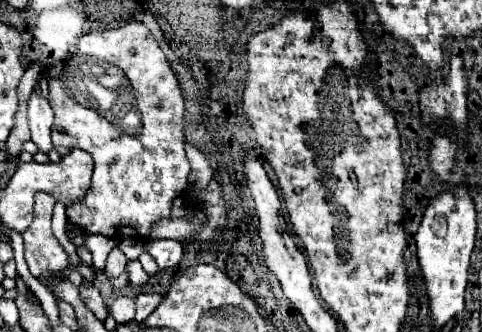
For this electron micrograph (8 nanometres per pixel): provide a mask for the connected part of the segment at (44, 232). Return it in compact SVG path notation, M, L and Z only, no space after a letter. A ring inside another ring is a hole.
M36 193L34 199L34 219L32 225L22 233L26 263L30 273L38 279L40 275L50 275L68 267L70 255L62 249L58 239L52 233L50 219L56 199L48 193Z

